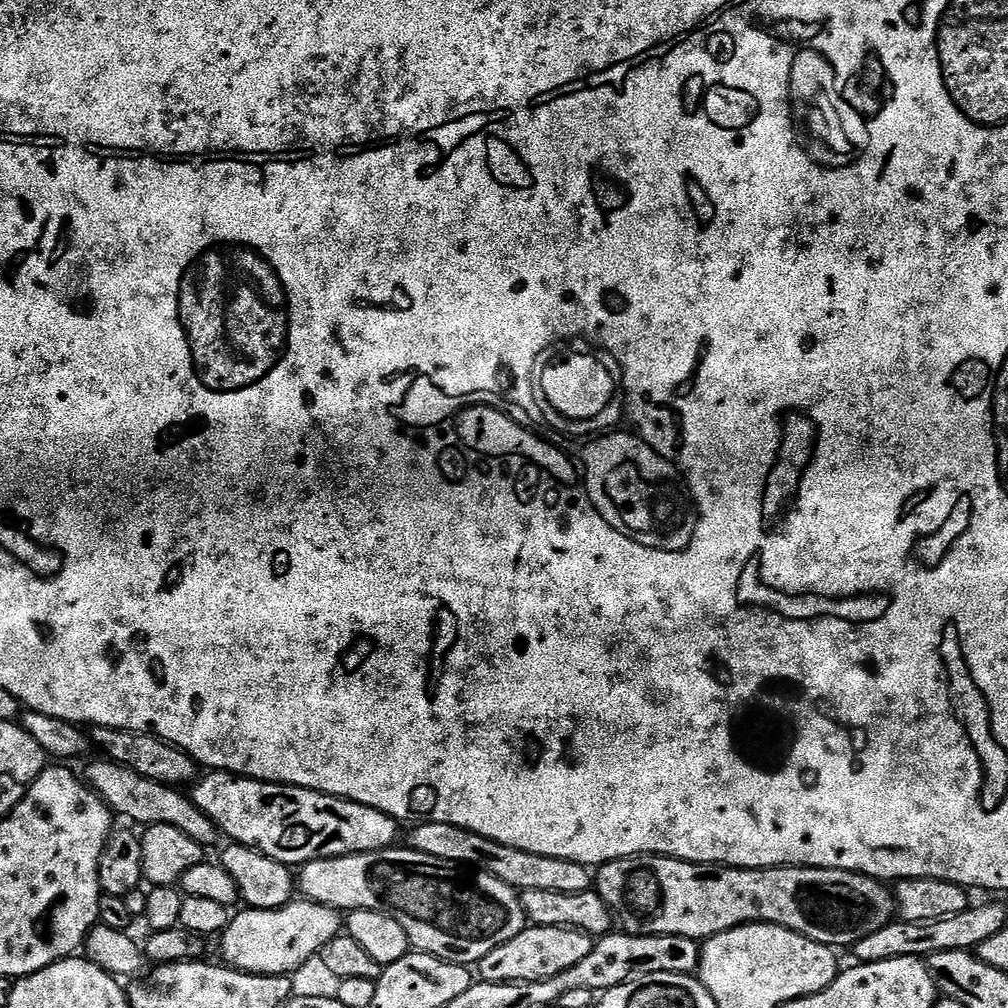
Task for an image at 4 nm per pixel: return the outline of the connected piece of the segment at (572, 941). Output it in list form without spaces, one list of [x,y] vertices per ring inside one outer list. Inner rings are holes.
[[[525,926],[518,935],[510,938],[510,942],[502,942],[478,965],[480,980],[495,984],[521,984],[522,982],[538,982],[546,978],[554,978],[554,974],[562,974],[562,970],[570,970],[570,966],[578,966],[586,954],[590,954],[593,937],[573,928],[537,928]]]

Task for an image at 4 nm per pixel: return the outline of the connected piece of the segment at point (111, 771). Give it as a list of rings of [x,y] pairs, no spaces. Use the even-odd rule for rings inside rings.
[[[106,758],[100,760],[77,759],[72,766],[73,772],[93,792],[99,793],[102,801],[108,805],[113,813],[125,816],[133,825],[147,826],[149,824],[165,824],[166,826],[178,826],[182,834],[190,834],[194,842],[205,846],[211,846],[216,839],[221,839],[222,833],[216,827],[208,815],[193,802],[191,795],[184,796],[179,787],[159,784],[134,770],[130,770],[121,764],[115,764]]]

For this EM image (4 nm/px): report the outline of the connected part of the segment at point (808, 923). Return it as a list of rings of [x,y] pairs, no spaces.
[[[648,854],[648,864],[652,864],[652,868],[656,868],[656,876],[664,880],[664,896],[668,896],[668,904],[664,904],[663,917],[648,924],[636,924],[636,920],[632,920],[628,912],[624,912],[624,900],[620,899],[621,888],[624,888],[624,876],[632,872],[632,864],[609,860],[608,863],[599,865],[594,876],[595,892],[612,911],[615,923],[619,927],[621,924],[624,927],[621,929],[630,936],[636,936],[636,928],[640,928],[640,936],[685,936],[703,942],[710,936],[717,936],[743,924],[762,923],[789,928],[814,942],[827,944],[833,950],[841,950],[840,948],[851,949],[858,942],[862,942],[862,938],[882,930],[882,926],[891,924],[897,915],[893,889],[885,881],[878,880],[875,876],[863,876],[860,872],[799,866],[730,868],[719,864],[691,864],[689,860],[676,860],[673,856],[655,854]]]

